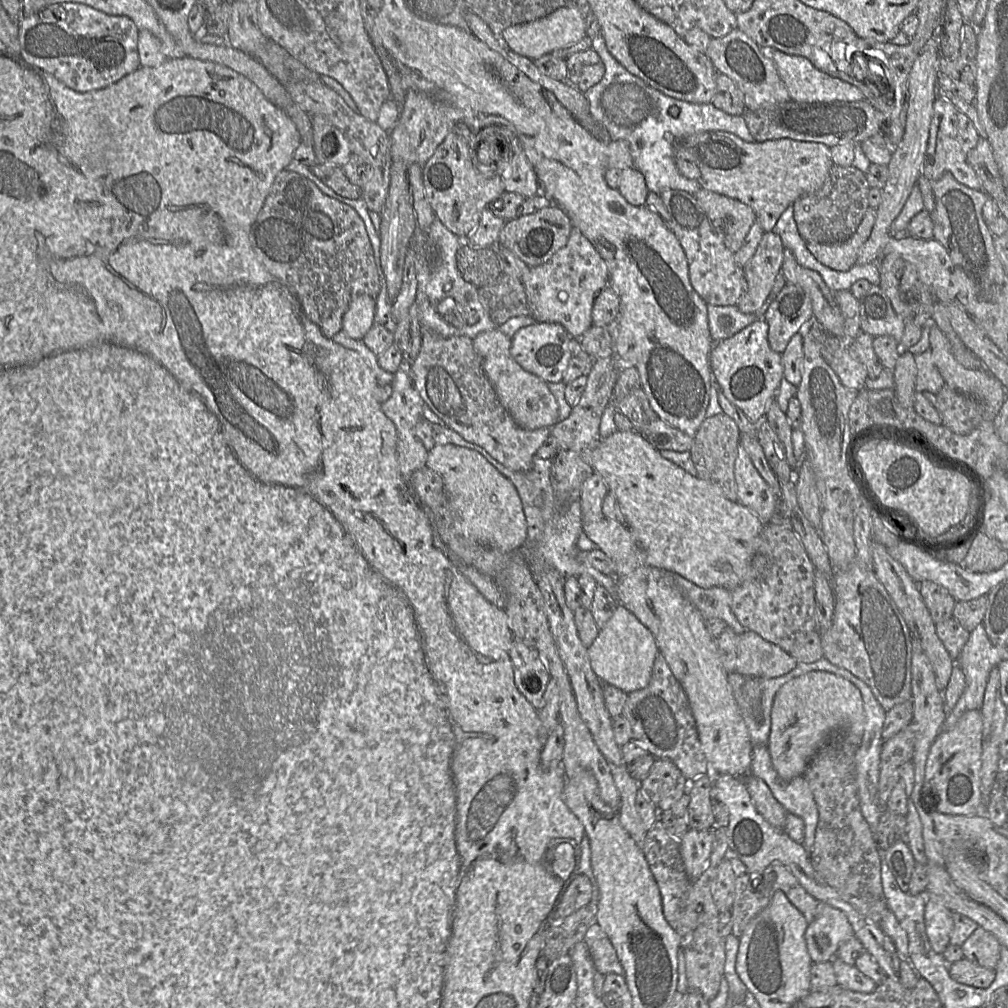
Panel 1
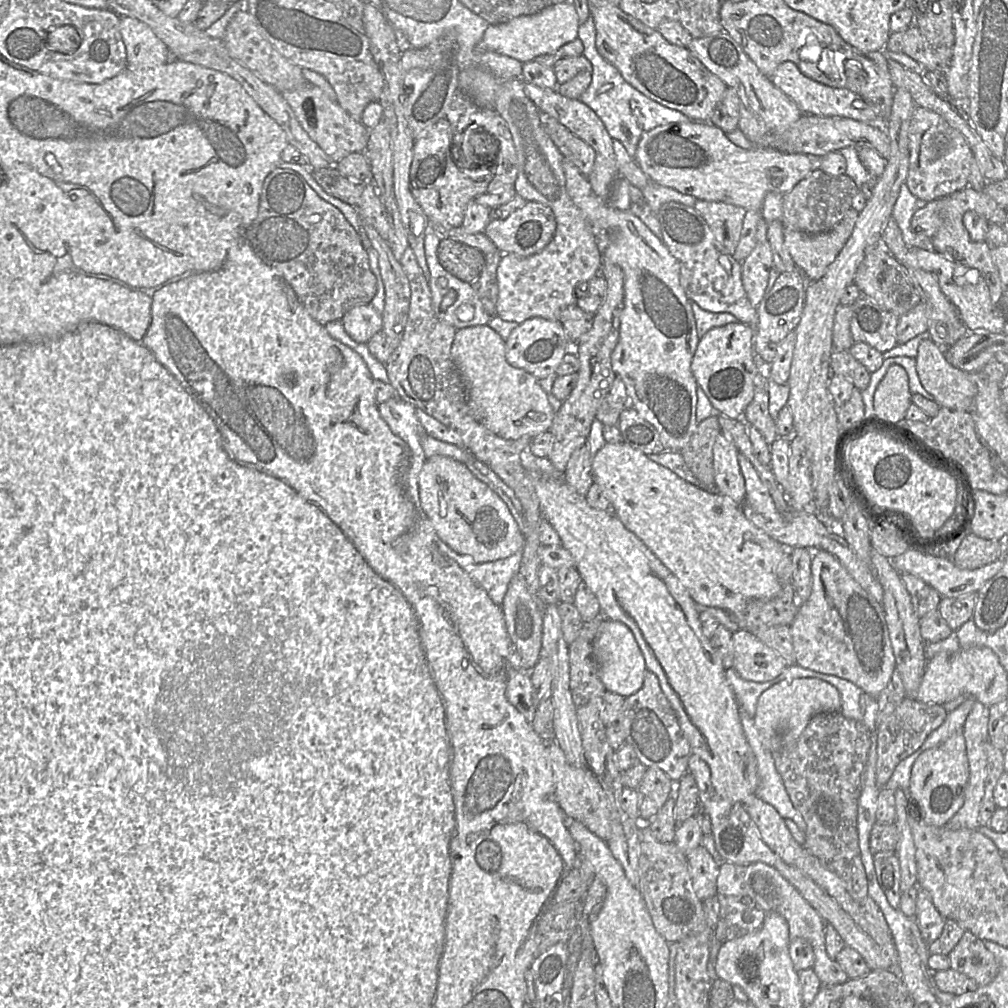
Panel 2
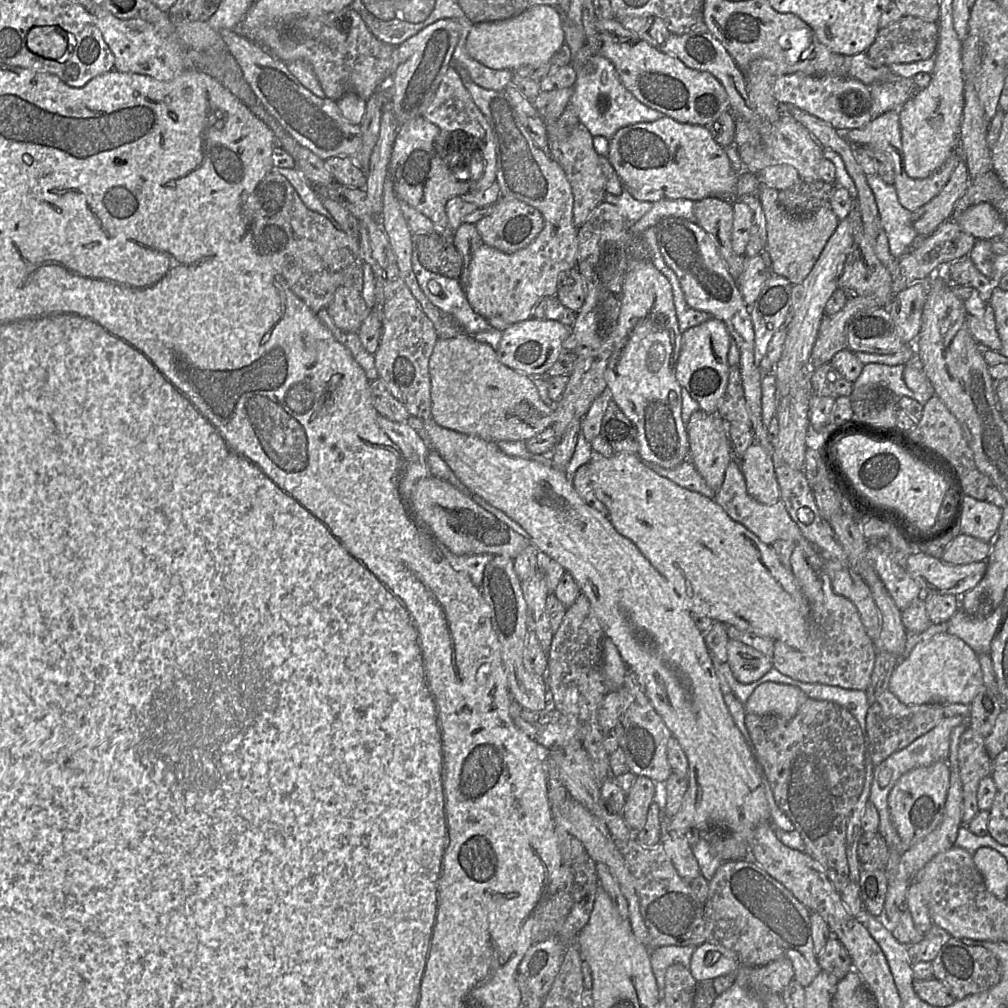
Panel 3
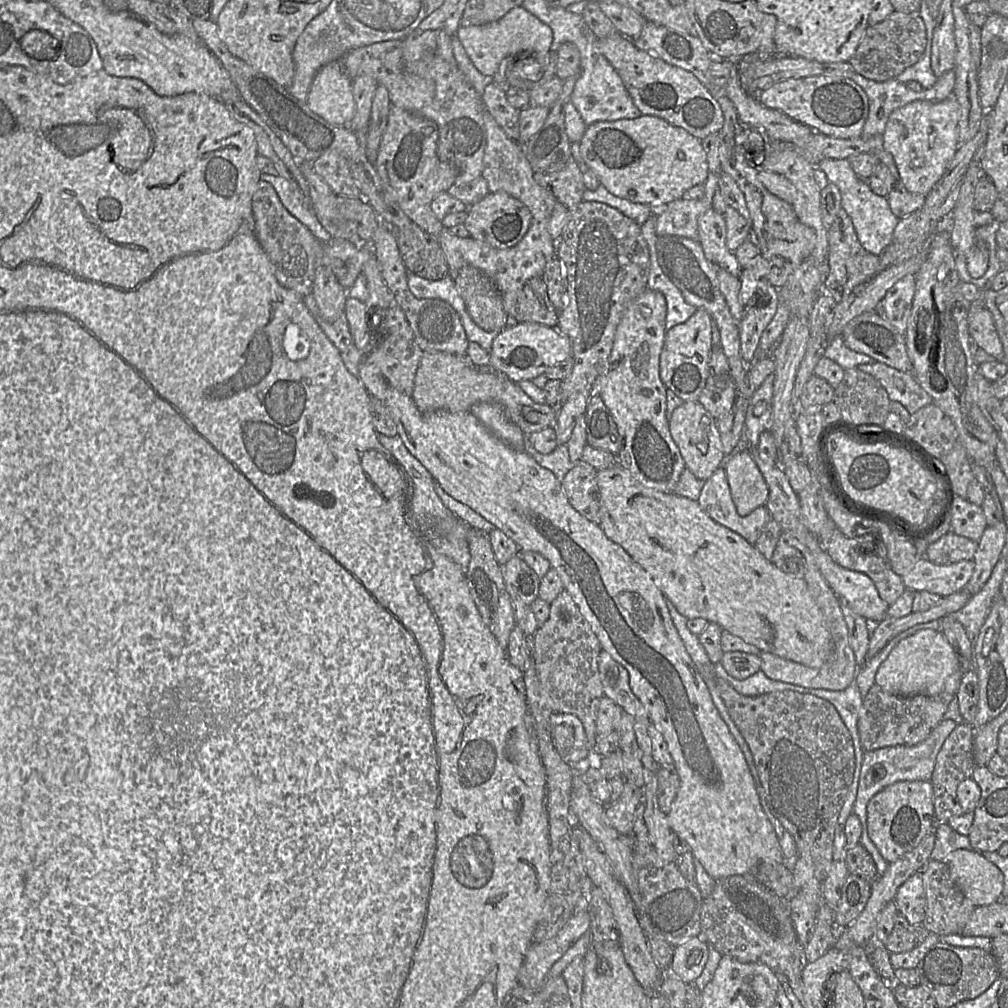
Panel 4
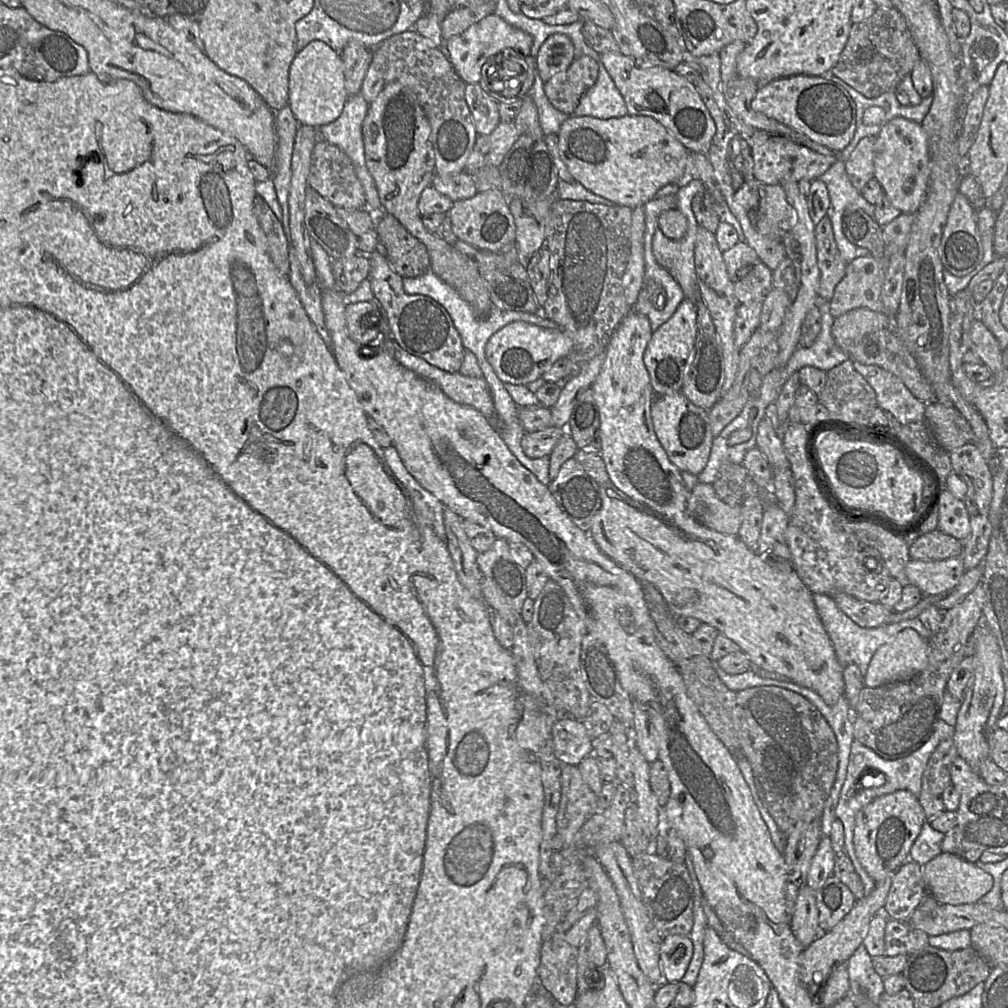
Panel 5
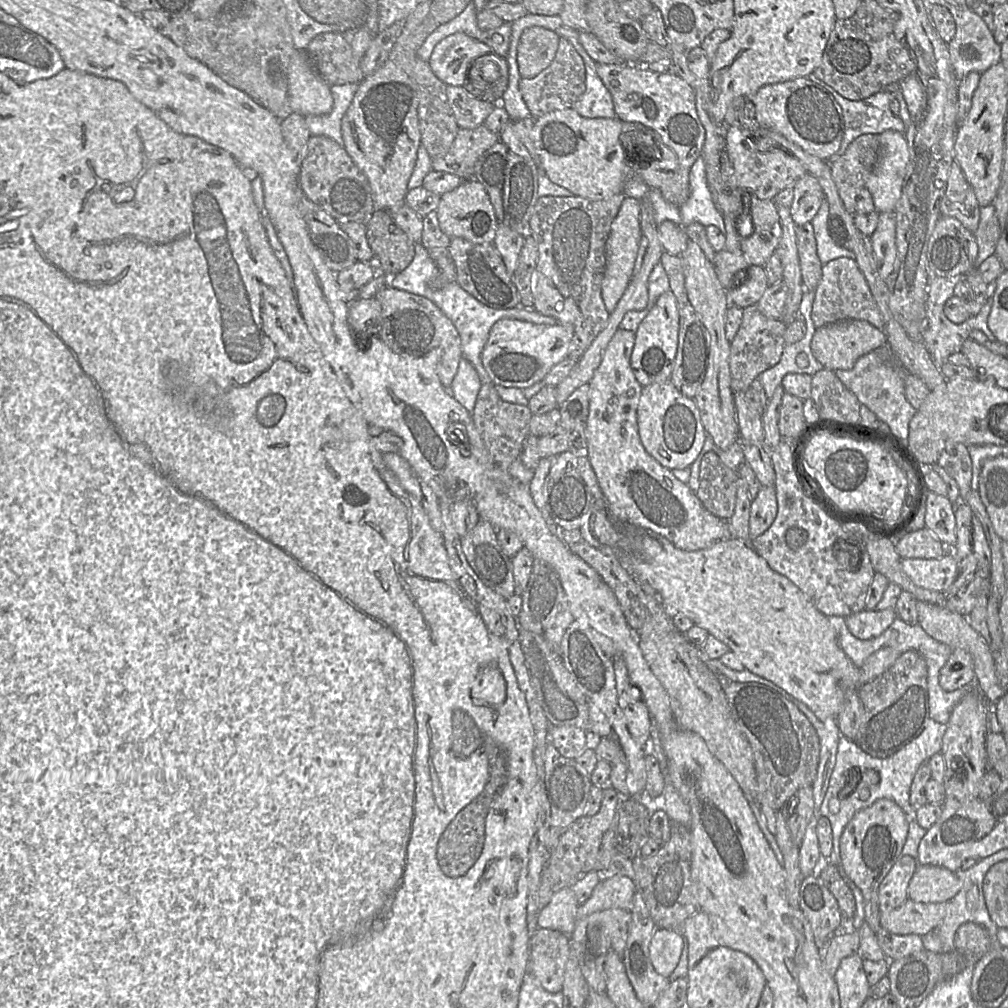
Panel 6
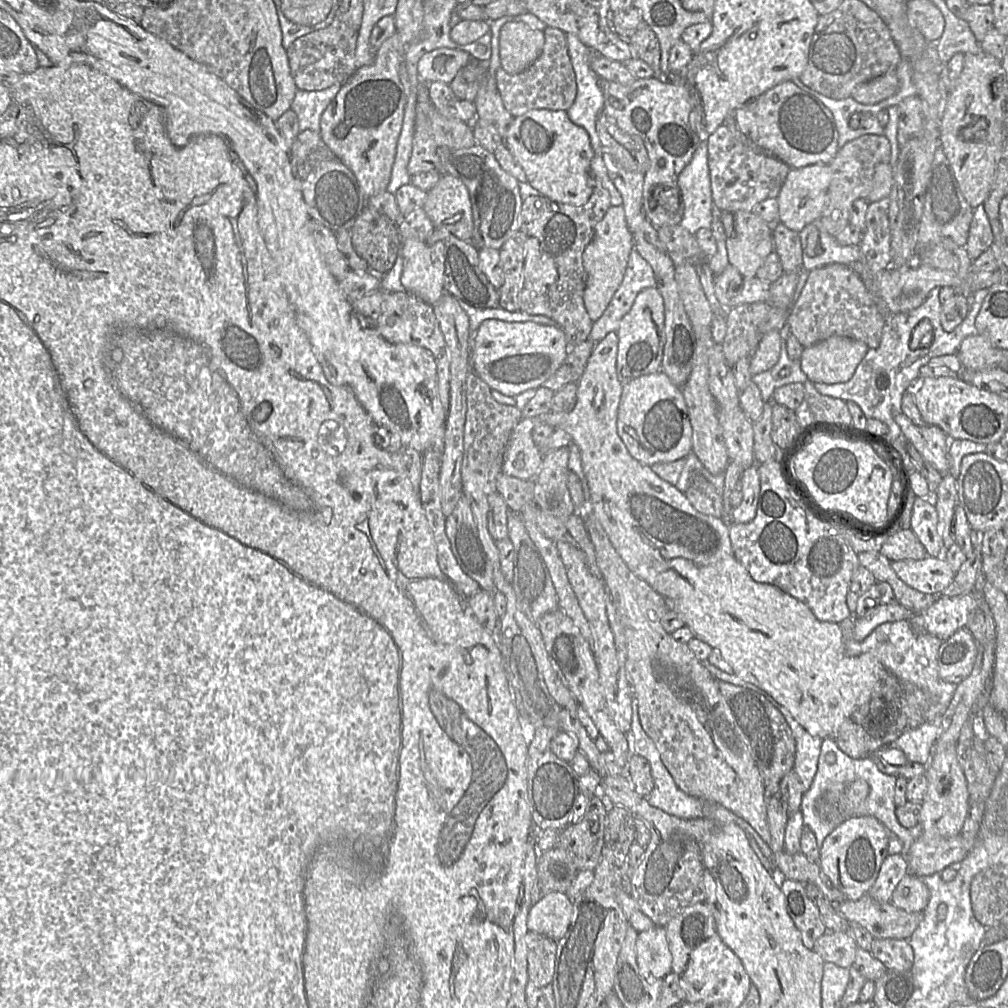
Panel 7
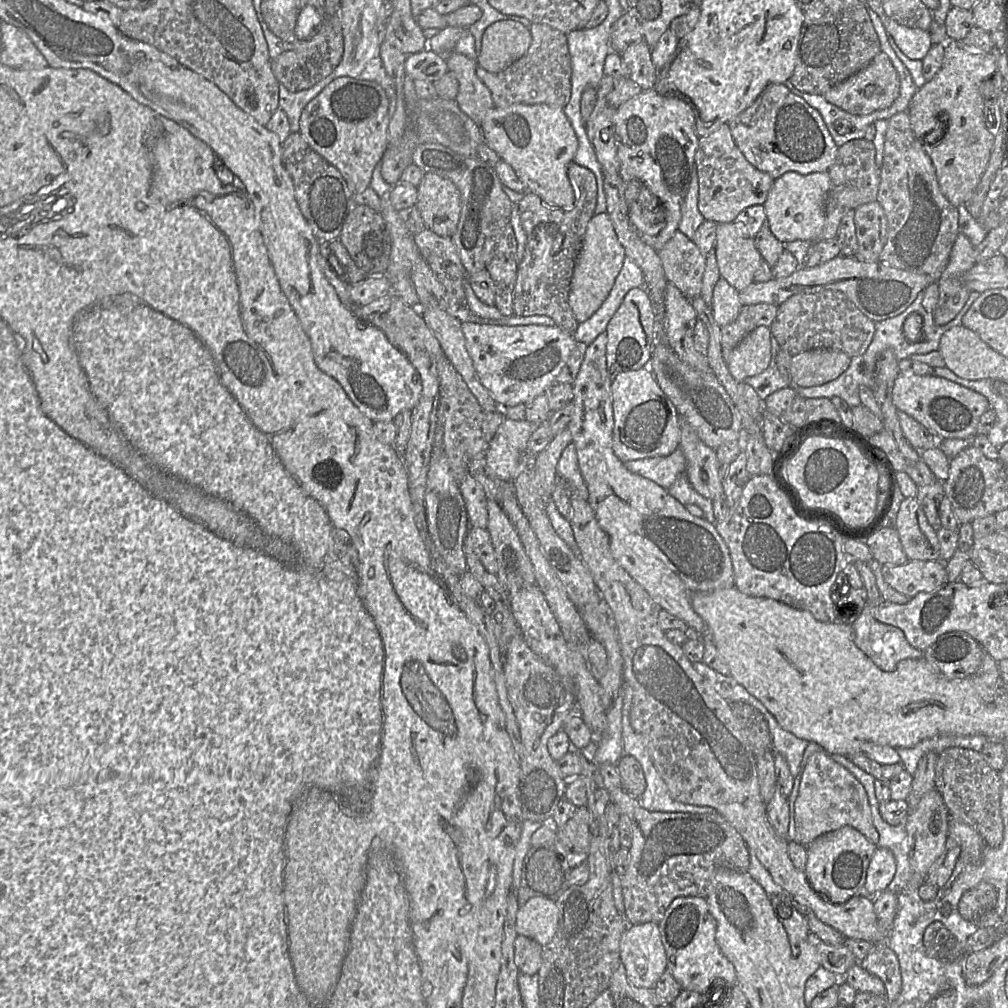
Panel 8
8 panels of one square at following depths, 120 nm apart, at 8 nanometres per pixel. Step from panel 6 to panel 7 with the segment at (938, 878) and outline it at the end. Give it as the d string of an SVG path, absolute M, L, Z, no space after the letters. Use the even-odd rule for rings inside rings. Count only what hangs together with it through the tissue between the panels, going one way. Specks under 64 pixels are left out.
M907 873L896 886L890 903L907 912L921 912L927 906L930 891L923 880Z

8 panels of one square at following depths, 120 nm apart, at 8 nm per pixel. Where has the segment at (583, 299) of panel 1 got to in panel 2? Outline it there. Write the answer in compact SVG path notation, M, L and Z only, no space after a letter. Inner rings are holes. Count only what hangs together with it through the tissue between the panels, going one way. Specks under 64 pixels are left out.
M512 79L502 82L498 89L494 110L505 120L516 148L518 174L513 189L516 196L528 202L541 203L548 206L556 219L556 231L549 242L540 252L519 257L512 254L503 254L497 268L497 282L499 287L495 316L504 321L518 324L531 318L544 318L558 321L563 309L576 305L576 289L597 275L603 261L596 238L590 231L580 209L569 196L566 188L566 176L563 169L563 156L550 139L540 121L540 111L524 92L524 82L521 79Z

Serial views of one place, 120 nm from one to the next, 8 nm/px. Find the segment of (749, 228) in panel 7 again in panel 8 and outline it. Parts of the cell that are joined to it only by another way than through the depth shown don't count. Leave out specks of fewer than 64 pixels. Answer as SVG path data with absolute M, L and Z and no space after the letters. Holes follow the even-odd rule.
M735 221L716 224L717 237L713 248L716 249L720 278L724 278L737 291L742 291L754 282L754 273L764 260L756 248L754 237L746 236L744 225Z

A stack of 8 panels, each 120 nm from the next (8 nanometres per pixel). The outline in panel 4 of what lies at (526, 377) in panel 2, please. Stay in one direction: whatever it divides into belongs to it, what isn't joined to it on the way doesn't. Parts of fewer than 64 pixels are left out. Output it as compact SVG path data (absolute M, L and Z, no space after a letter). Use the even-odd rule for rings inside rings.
M423 352L414 380L412 398L422 412L445 410L449 412L470 412L470 408L481 402L500 404L512 423L524 435L529 436L553 426L557 409L547 404L534 402L517 383L496 371L482 370L468 357L446 352Z

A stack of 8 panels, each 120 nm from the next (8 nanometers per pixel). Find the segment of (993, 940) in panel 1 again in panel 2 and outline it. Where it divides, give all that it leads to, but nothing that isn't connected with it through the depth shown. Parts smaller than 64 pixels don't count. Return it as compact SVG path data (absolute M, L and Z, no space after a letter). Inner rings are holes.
M966 931L948 954L950 969L960 972L981 986L988 985L999 972L999 963L985 946L984 940Z

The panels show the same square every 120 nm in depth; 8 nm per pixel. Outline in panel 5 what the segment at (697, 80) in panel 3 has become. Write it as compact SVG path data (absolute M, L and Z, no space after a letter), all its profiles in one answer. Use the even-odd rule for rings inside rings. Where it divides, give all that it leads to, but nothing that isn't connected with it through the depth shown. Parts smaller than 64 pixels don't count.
M620 52L602 53L600 61L623 96L629 115L652 117L690 153L707 154L716 125L692 82L672 69L641 65Z

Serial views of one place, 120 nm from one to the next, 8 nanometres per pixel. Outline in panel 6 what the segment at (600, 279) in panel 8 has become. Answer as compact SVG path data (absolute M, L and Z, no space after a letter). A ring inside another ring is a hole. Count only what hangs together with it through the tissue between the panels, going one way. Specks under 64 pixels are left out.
M625 197L616 218L611 224L605 248L606 266L601 286L602 299L610 314L616 308L634 275L634 265L641 240L640 213L641 201Z

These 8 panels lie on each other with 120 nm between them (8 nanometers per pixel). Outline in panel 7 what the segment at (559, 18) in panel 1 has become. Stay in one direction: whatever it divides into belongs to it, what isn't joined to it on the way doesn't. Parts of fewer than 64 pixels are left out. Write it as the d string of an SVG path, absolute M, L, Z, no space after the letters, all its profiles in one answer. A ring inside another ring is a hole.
M438 48L424 54L417 66L420 81L442 82L449 85L458 71L473 57L463 51L451 48Z

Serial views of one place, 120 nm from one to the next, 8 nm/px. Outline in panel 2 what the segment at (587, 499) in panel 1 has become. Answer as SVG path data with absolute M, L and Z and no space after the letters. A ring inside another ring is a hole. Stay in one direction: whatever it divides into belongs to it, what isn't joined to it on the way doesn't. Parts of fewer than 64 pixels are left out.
M588 444L573 452L563 472L563 481L581 496L586 496L594 484Z

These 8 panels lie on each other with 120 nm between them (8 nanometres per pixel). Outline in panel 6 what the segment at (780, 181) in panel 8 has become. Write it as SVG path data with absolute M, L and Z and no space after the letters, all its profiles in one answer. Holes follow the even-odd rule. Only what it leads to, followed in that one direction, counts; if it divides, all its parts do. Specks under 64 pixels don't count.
M804 174L792 187L793 200L789 207L796 225L810 223L824 200L824 192L818 179Z

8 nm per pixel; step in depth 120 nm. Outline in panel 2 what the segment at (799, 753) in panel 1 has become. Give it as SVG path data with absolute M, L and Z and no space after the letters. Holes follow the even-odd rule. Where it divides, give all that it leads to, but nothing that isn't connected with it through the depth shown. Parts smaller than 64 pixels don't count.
M811 677L786 679L772 685L759 696L753 720L762 743L773 752L781 746L782 735L798 737L813 716L840 712L840 708L840 693L832 684Z

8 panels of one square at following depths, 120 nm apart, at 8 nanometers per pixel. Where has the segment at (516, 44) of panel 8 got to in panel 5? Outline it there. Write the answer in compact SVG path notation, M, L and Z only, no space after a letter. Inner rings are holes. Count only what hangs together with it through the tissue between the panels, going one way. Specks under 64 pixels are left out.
M552 34L541 45L535 57L538 77L546 82L566 70L574 58L575 49L568 36Z

